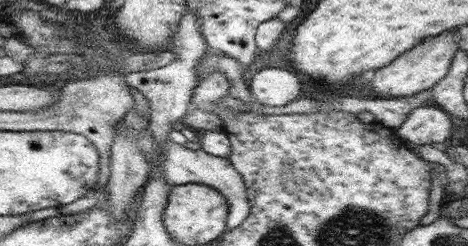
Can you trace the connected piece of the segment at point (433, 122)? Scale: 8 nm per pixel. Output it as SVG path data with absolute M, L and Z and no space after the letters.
M419 106L411 110L405 122L395 130L396 136L409 141L415 146L436 146L448 141L451 135L452 124L450 114L438 106Z

